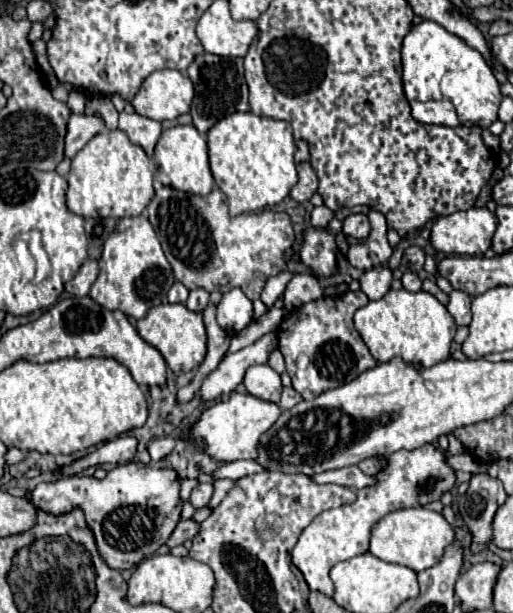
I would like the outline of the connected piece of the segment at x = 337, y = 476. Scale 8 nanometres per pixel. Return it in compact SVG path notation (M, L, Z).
M348 466L348 468L340 468L340 470L328 470L328 472L322 472L322 474L314 474L310 478L314 482L318 482L318 484L342 484L342 486L348 486L352 490L374 484L374 478L362 474L362 470L358 466Z

